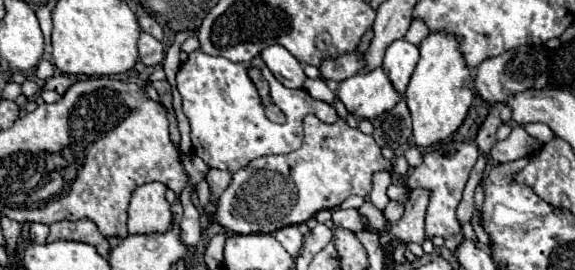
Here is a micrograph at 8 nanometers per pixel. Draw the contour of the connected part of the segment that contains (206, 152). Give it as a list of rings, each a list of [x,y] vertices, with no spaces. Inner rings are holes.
[[[193,51],[177,71],[177,89],[183,97],[183,111],[191,123],[191,141],[195,155],[199,155],[209,167],[229,169],[233,173],[257,157],[297,151],[301,147],[303,119],[309,113],[319,113],[319,119],[323,123],[337,121],[335,109],[329,103],[315,101],[303,89],[293,91],[283,87],[267,69],[265,61],[261,61],[261,57],[255,57],[251,63],[233,63],[225,57]],[[249,65],[259,67],[263,77],[273,87],[273,103],[283,109],[285,115],[283,125],[277,125],[265,117],[261,97],[247,77]]]

